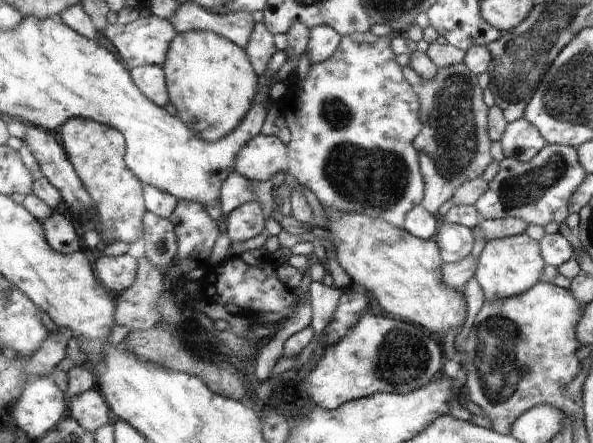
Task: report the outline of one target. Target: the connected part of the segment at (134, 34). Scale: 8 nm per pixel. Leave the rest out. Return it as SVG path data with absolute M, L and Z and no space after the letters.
M151 16L139 17L127 24L109 24L102 34L115 46L118 57L121 57L125 65L133 70L146 64L162 67L167 60L172 42L176 39L177 31L171 21Z

